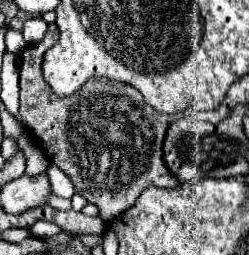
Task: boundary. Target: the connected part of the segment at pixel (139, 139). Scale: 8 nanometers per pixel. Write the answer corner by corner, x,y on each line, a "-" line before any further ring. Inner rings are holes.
50,24
46,36
20,54
20,114
28,130
36,132
50,162
70,178
76,194
98,206
100,218
110,222
128,210
148,186
176,188
180,182
162,160
162,142
174,116
156,112
136,88
108,78
90,78
80,92
68,98
52,94
42,76
42,58
56,42
58,26

